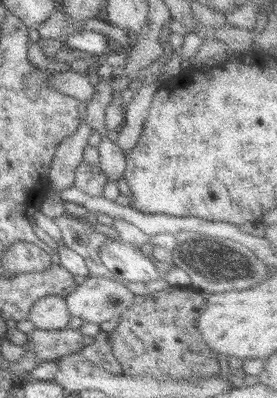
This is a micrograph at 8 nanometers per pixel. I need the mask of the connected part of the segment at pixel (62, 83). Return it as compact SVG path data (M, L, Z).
M75 69L64 71L64 73L56 73L52 79L49 78L48 73L47 81L58 93L68 94L86 105L99 88L96 83L90 82L86 75L79 74Z

